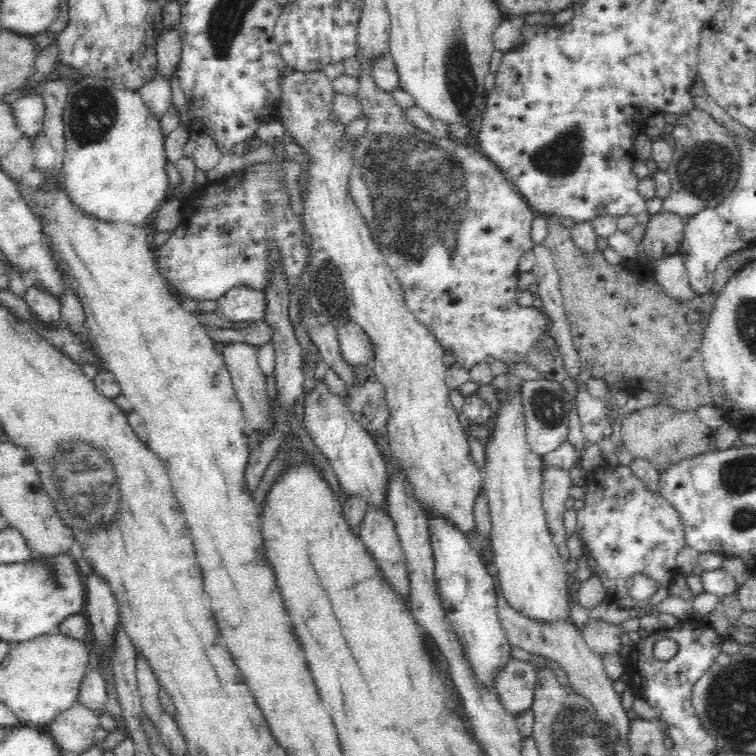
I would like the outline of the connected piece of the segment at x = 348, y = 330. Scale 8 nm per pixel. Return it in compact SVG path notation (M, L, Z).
M346 321L337 328L342 358L350 365L373 364L374 352L370 337L360 325Z

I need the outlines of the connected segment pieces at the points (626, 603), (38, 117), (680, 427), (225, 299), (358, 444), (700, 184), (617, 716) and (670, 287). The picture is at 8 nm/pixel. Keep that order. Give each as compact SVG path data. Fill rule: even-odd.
M602 463L594 467L588 473L588 480L585 484L587 493L585 503L577 510L576 533L580 540L592 552L596 559L596 575L600 578L606 593L620 608L630 610L648 609L651 613L654 606L670 597L668 587L671 581L679 573L676 565L676 558L680 550L687 544L685 541L685 529L676 509L659 493L650 492L644 483L630 470L630 465L621 463ZM642 573L655 582L658 582L658 589L651 596L648 602L636 603L628 593L627 580L636 574Z
M40 93L24 94L16 98L9 106L17 128L26 137L31 140L40 134L44 125L44 116L46 116L46 106Z
M665 403L639 408L621 418L621 438L635 459L646 459L660 472L679 460L716 450L715 429L704 424L696 411L676 411Z
M235 286L215 301L215 313L232 322L260 321L265 313L265 291L260 289Z
M324 380L317 381L313 390L304 397L304 419L303 423L308 434L311 436L314 444L318 446L322 454L329 460L337 479L339 486L348 494L359 494L367 502L367 506L374 508L383 508L388 510L386 505L386 490L388 490L388 468L384 463L384 457L380 455L374 438L372 438L361 426L354 420L350 409L345 405L340 394L332 394Z
M698 108L680 115L667 128L666 134L673 147L673 157L666 170L671 180L671 191L663 198L660 212L687 219L704 208L718 206L732 192L739 175L740 151L732 134Z
M497 594L498 617L501 621L502 629L508 637L511 646L517 646L526 650L530 654L537 654L544 658L549 658L560 664L567 674L570 686L574 692L586 698L595 708L597 718L602 722L607 722L617 730L620 742L628 749L626 738L630 734L630 718L621 697L616 693L613 681L608 678L602 666L602 655L594 652L582 638L581 630L574 627L571 622L564 620L552 620L552 622L535 622L532 618L514 611L502 594Z
M680 254L666 256L652 261L654 277L662 285L665 293L676 302L686 302L696 298L690 288L689 276Z

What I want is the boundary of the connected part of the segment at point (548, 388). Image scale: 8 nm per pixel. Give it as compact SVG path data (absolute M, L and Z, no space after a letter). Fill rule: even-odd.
M546 379L522 380L520 393L522 393L522 408L526 421L526 440L531 450L540 456L556 450L564 440L567 440L568 413L575 406L572 404L572 396L561 383Z

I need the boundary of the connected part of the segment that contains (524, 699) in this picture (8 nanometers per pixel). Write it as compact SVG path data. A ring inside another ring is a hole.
M514 659L496 676L495 692L500 703L512 715L530 709L536 690L536 669L528 661Z

